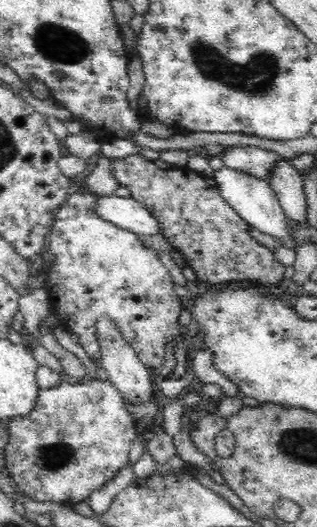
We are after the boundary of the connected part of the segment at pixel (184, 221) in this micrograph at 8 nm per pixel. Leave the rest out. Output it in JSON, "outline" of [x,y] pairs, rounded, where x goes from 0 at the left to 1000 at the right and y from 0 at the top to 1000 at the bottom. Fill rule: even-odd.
{"outline":[[[442,294],[363,300],[353,304],[356,334],[379,351],[410,359],[410,372],[479,402],[511,427],[511,444],[527,457],[568,476],[568,495],[590,501],[621,522],[621,535],[656,539],[703,539],[726,533],[779,531],[798,539],[826,543],[874,543],[899,528],[902,507],[890,503],[858,482],[845,469],[820,465],[785,442],[785,425],[744,406],[707,374],[691,366],[691,357],[672,338],[640,336],[612,326],[599,317],[562,317],[552,321],[505,321],[483,306]]]}

